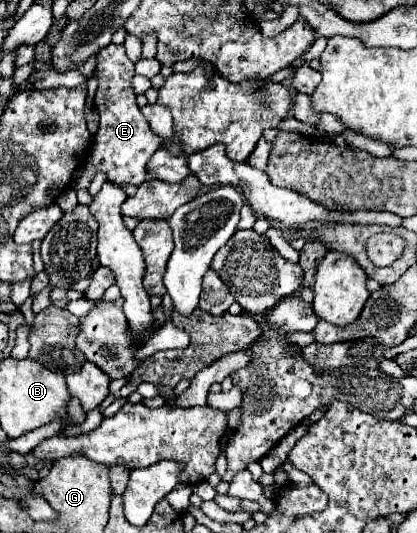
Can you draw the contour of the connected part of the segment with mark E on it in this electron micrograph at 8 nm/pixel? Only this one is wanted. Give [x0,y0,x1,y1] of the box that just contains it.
[88,44,162,184]

